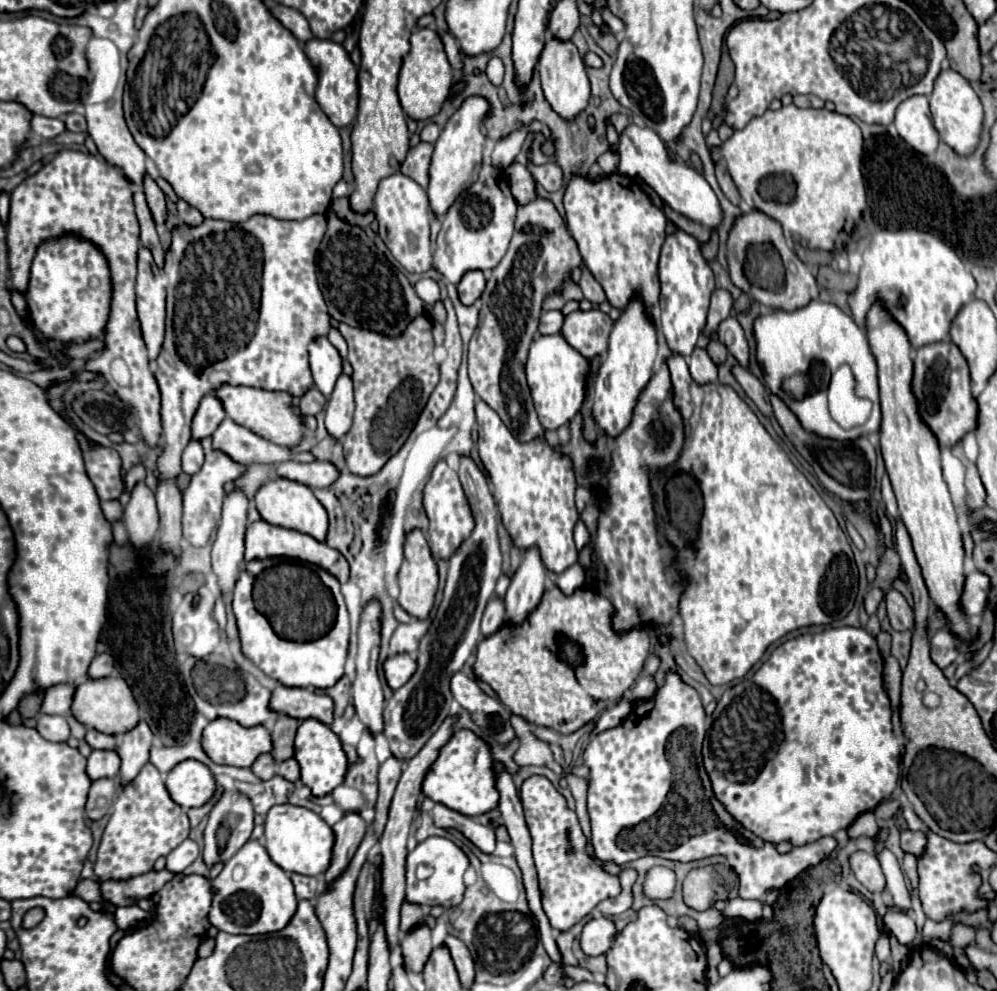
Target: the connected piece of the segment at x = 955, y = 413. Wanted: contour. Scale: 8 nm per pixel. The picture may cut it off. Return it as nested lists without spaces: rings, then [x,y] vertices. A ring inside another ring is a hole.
[[[943,340],[917,348],[913,354],[913,364],[913,392],[919,402],[921,418],[937,436],[941,446],[957,444],[971,428],[977,426],[977,402],[971,396],[965,356],[951,340]]]

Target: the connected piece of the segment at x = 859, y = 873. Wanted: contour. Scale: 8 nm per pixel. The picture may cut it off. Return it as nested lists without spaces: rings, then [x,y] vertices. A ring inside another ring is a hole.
[[[855,852],[851,856],[851,868],[857,880],[869,890],[869,892],[883,892],[885,890],[885,876],[881,872],[881,864],[875,856],[867,852]]]

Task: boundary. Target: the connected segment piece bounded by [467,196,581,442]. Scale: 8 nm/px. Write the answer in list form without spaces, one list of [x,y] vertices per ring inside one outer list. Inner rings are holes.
[[[537,196],[517,208],[511,246],[503,260],[491,270],[487,288],[481,294],[479,326],[469,342],[467,354],[469,378],[475,394],[499,414],[509,432],[521,442],[535,438],[545,442],[545,430],[537,418],[525,380],[525,360],[539,328],[543,300],[571,280],[571,270],[577,266],[575,260],[581,260],[579,256],[577,244],[553,202]]]

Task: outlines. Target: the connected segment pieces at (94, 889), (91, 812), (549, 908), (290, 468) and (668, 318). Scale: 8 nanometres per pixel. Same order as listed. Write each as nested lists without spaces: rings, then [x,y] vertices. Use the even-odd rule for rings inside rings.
[[[81,880],[75,888],[75,892],[79,898],[83,898],[85,902],[101,902],[105,906],[109,906],[111,902],[107,902],[103,896],[101,896],[101,890],[99,890],[99,882],[97,880]]]
[[[95,780],[91,784],[89,800],[87,800],[87,808],[85,808],[87,818],[101,820],[109,812],[115,792],[117,792],[117,786],[113,780]]]
[[[529,776],[521,784],[521,802],[525,822],[533,838],[533,858],[539,874],[539,890],[543,910],[557,930],[569,930],[583,916],[587,916],[601,900],[613,898],[621,892],[619,876],[603,870],[587,854],[587,838],[579,826],[577,814],[567,808],[565,796],[545,776]]]
[[[283,462],[277,468],[277,476],[307,484],[311,488],[327,488],[341,476],[341,472],[331,462],[313,462],[313,464]]]
[[[677,230],[675,234],[665,238],[665,244],[661,248],[661,260],[659,260],[659,276],[661,276],[661,316],[659,326],[661,334],[665,336],[669,348],[673,354],[679,356],[691,356],[701,328],[705,326],[705,316],[709,308],[709,298],[715,288],[713,272],[707,266],[705,258],[701,256],[699,242],[685,234],[683,230]]]

